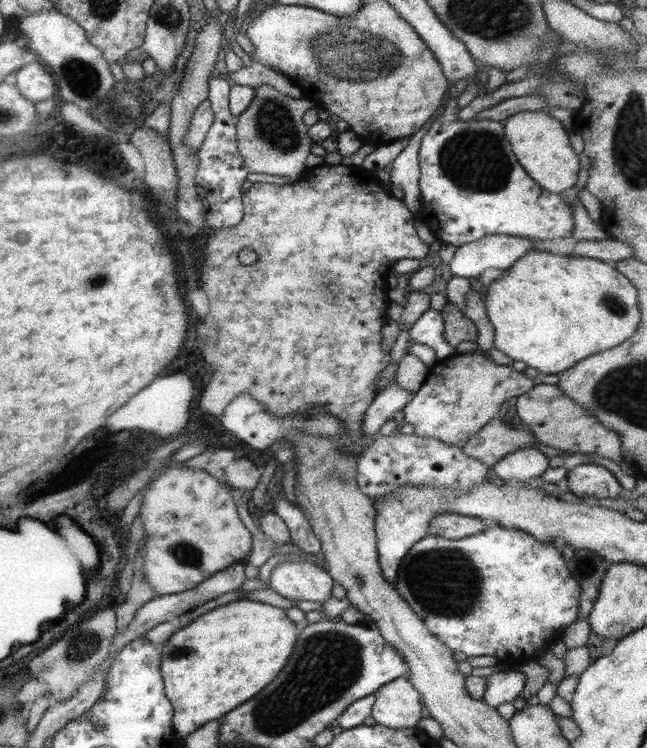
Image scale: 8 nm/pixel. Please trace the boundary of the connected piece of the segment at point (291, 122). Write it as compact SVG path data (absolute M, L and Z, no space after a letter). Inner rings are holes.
M269 84L255 88L249 107L237 116L237 149L250 173L273 174L274 176L286 176L291 182L298 181L302 172L306 172L306 159L313 153L313 142L307 134L309 127L304 124L303 116L307 110L317 107L317 104L306 98L297 99L278 92Z

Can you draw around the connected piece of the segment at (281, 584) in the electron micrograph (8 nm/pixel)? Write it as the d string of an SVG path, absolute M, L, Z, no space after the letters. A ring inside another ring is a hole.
M291 560L272 569L269 588L288 600L324 604L332 598L332 583L333 578L320 566Z

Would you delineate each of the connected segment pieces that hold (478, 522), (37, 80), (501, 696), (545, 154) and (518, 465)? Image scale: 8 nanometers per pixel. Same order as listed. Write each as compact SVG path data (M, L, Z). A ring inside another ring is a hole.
M442 514L431 520L429 534L450 540L460 540L466 536L474 536L486 530L489 523L473 516L460 516L458 514Z
M31 58L29 62L34 62L34 64L26 62L16 74L15 85L20 94L34 103L52 98L56 88L51 73L43 64L42 66L36 64L36 62L40 62L38 59Z
M519 667L512 670L501 670L487 677L487 689L483 701L496 709L501 704L516 700L524 689L525 674Z
M539 110L516 113L504 123L505 138L511 144L517 162L543 189L560 195L576 184L580 170L579 156L570 145L570 132L560 120Z
M525 447L507 454L493 469L506 482L530 483L548 470L548 461L545 449Z

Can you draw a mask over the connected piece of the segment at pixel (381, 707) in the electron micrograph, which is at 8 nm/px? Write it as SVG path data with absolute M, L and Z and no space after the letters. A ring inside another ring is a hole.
M407 677L387 682L376 694L371 716L379 725L393 730L414 728L422 719L421 694Z

